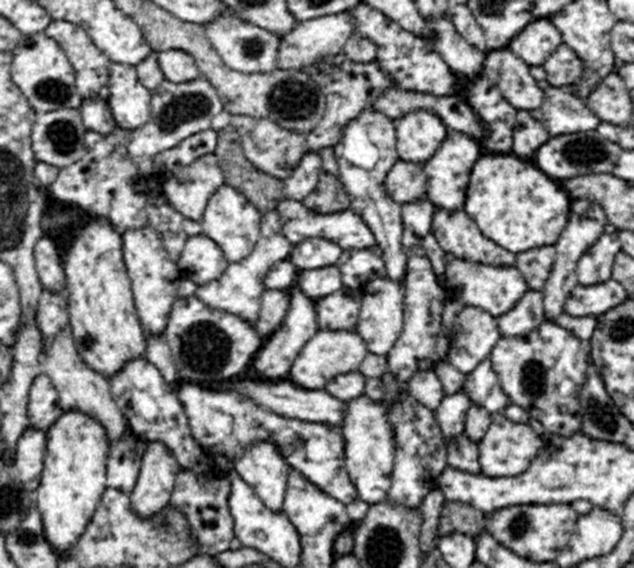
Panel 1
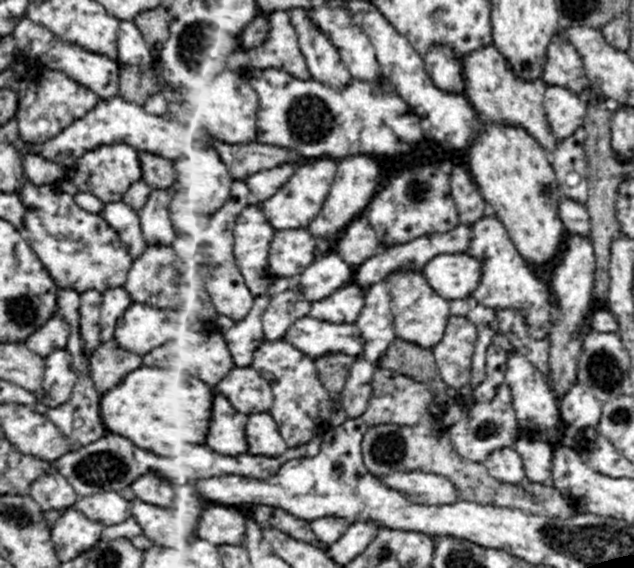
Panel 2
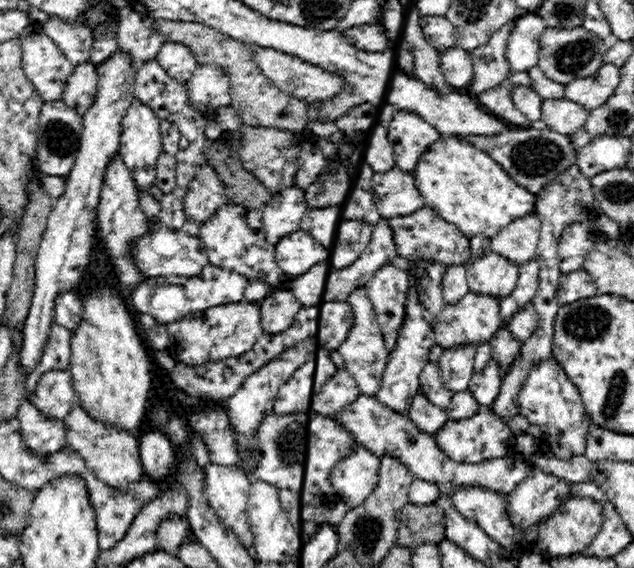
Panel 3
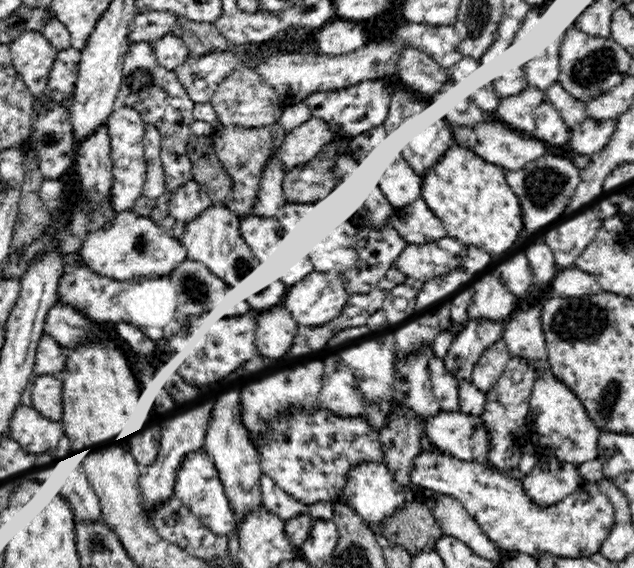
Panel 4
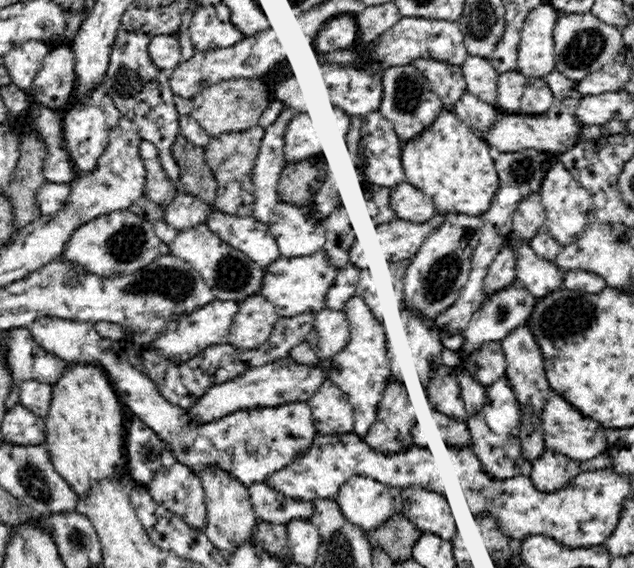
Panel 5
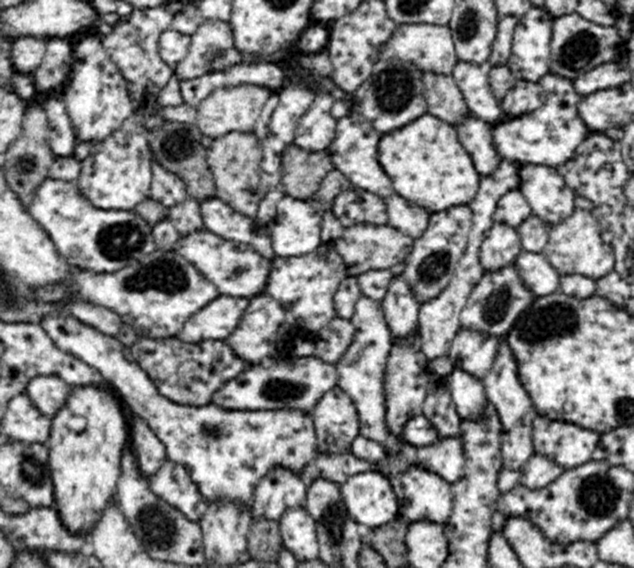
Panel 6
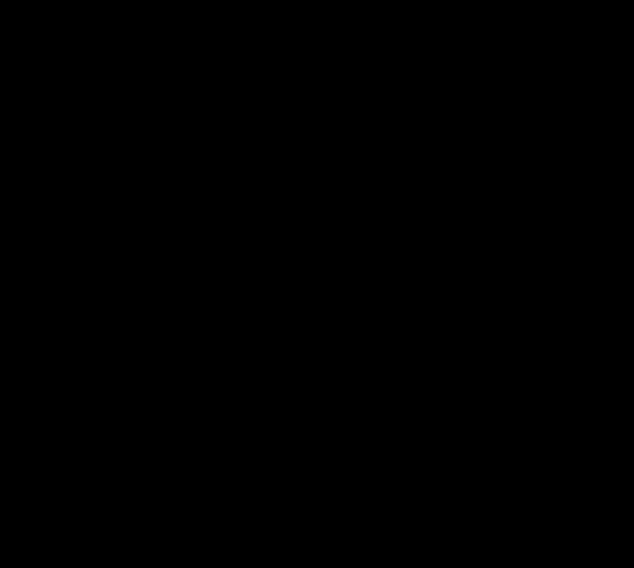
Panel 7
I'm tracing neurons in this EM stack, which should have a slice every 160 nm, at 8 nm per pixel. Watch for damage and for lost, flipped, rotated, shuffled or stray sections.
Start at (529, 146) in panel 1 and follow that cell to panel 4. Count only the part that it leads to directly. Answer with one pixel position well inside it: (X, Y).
(519, 112)

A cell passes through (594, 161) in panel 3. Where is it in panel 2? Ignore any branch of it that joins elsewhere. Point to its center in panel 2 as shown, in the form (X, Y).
(51, 491)

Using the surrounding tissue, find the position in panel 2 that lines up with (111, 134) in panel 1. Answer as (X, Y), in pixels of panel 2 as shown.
(551, 382)

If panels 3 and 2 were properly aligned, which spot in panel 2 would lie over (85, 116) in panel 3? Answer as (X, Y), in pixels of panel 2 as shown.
(586, 394)

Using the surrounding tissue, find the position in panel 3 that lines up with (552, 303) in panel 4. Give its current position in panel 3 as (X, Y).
(542, 304)

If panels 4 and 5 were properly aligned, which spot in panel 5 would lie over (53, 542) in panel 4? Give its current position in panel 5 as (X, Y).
(51, 549)

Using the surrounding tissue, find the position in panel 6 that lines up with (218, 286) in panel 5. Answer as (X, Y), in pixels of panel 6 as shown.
(227, 282)

